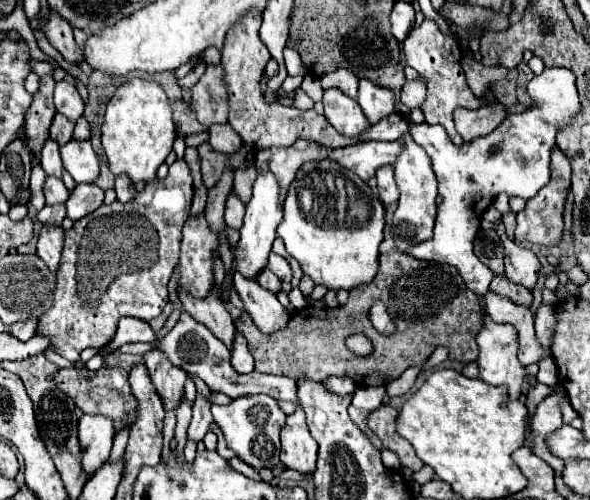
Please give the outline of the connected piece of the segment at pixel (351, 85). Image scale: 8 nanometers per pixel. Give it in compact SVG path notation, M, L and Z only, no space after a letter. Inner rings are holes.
M341 68L341 70L329 72L329 74L321 76L321 84L323 84L323 88L325 88L325 90L327 90L327 88L333 88L333 86L337 86L337 88L341 88L341 90L343 90L347 96L351 96L351 98L357 98L359 78L357 78L355 74L351 74L351 70L345 70L345 68Z

